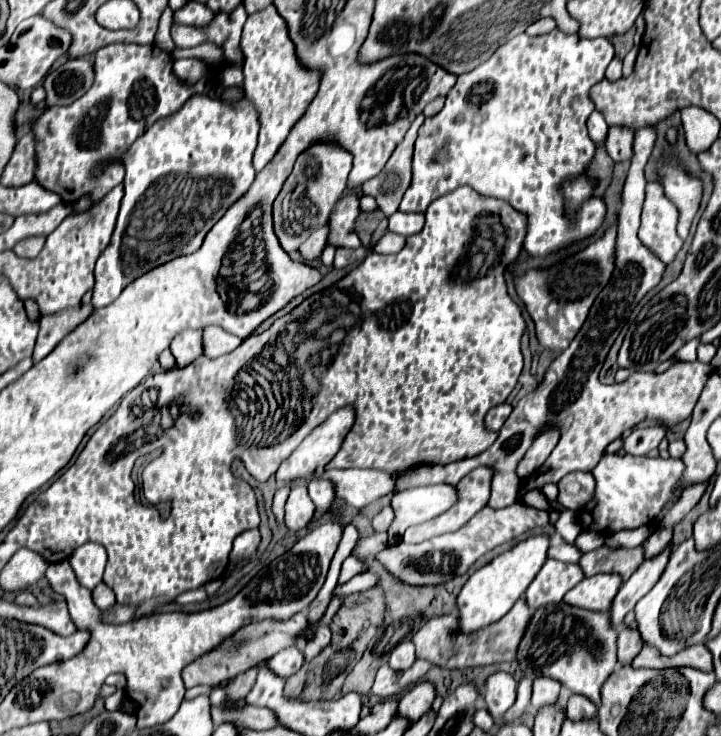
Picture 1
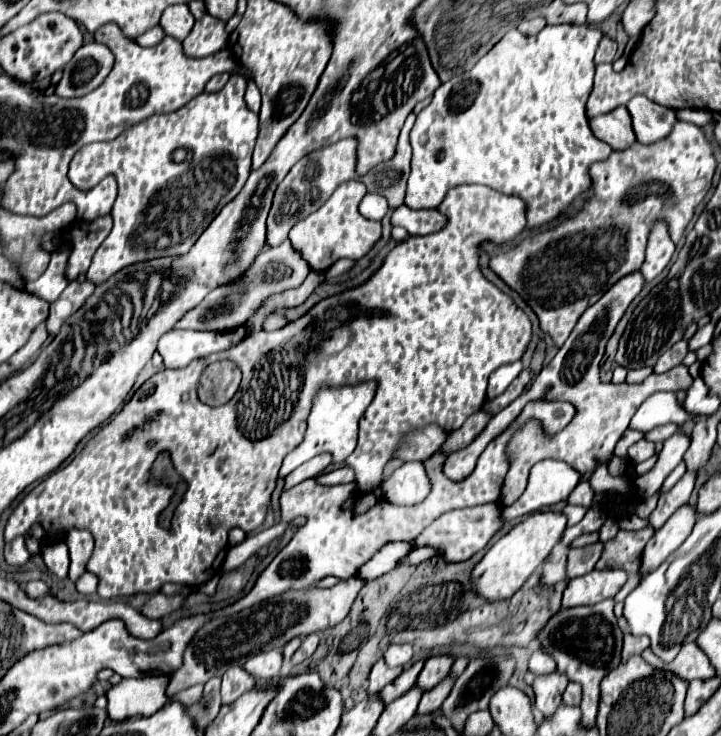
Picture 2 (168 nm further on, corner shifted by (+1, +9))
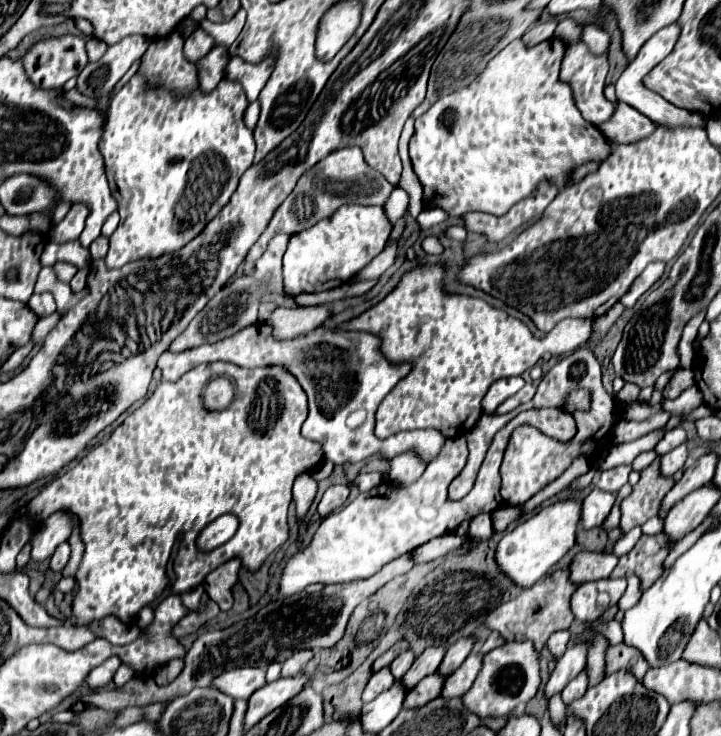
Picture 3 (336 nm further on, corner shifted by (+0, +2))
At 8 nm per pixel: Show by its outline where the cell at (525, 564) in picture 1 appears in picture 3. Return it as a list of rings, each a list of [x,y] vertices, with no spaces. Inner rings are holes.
[[[576,498],[554,502],[528,520],[520,522],[512,532],[508,532],[496,550],[496,562],[508,574],[514,584],[520,588],[530,588],[536,584],[542,576],[548,574],[548,570],[574,546],[576,542],[576,528],[580,524],[582,514],[582,502]]]

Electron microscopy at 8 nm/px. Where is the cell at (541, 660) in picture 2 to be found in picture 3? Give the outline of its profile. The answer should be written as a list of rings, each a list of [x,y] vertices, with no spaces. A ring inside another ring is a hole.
[[[560,630],[560,632],[554,632],[550,638],[548,638],[548,648],[554,656],[562,656],[564,650],[566,650],[566,644],[572,636],[572,630]]]

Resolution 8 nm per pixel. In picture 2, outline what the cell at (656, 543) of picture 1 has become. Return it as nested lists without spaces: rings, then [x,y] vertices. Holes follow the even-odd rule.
[[[687,471],[687,473],[681,477],[681,481],[679,481],[669,493],[665,493],[665,495],[659,497],[659,503],[657,503],[655,511],[649,515],[649,525],[651,525],[655,531],[661,529],[661,527],[667,523],[667,519],[669,519],[679,507],[683,507],[683,505],[689,501],[689,495],[691,495],[691,491],[693,491],[693,485],[695,485],[695,475]]]

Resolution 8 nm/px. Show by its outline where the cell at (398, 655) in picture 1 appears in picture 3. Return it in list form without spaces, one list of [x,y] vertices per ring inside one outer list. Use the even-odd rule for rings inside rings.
[[[406,650],[406,652],[398,654],[398,656],[394,658],[394,662],[390,664],[392,676],[400,680],[400,678],[402,678],[402,676],[408,672],[408,668],[412,666],[412,662],[414,662],[414,652],[412,652],[412,650]]]

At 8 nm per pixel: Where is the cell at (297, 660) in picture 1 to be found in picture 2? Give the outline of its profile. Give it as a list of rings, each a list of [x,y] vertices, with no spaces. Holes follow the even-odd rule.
[[[271,649],[267,653],[259,653],[251,657],[243,667],[259,679],[259,677],[279,675],[281,665],[283,665],[283,649]]]

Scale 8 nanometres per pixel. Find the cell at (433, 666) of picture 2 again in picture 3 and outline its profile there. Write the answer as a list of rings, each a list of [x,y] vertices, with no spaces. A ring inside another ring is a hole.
[[[466,636],[466,640],[458,640],[456,644],[452,644],[440,664],[440,672],[444,672],[446,676],[452,674],[456,668],[460,668],[460,664],[468,658],[468,654],[472,652],[476,644],[476,636]]]

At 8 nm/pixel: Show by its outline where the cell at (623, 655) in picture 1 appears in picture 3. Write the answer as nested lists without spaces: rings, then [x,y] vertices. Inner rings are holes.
[[[624,644],[610,646],[606,660],[608,660],[606,670],[604,670],[606,674],[616,672],[616,670],[630,670],[634,672],[636,680],[642,680],[644,672],[648,672],[648,662],[644,660],[644,656],[634,648],[626,648]]]

